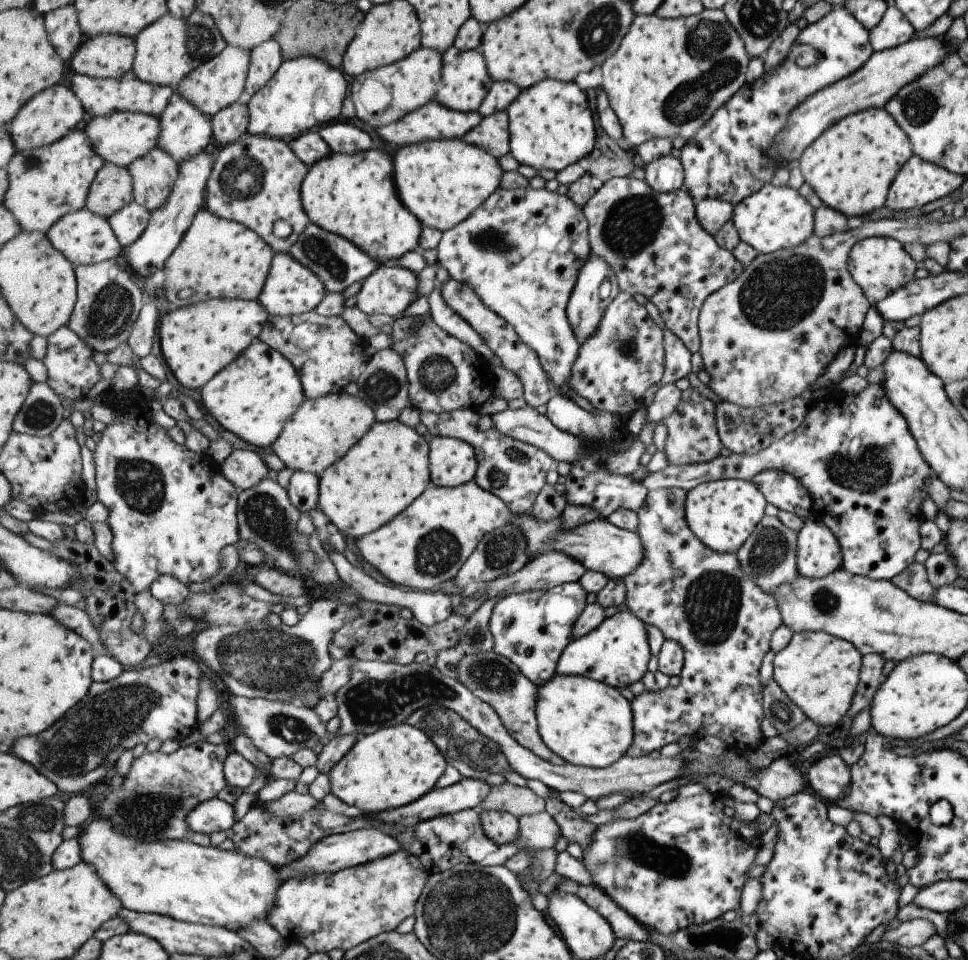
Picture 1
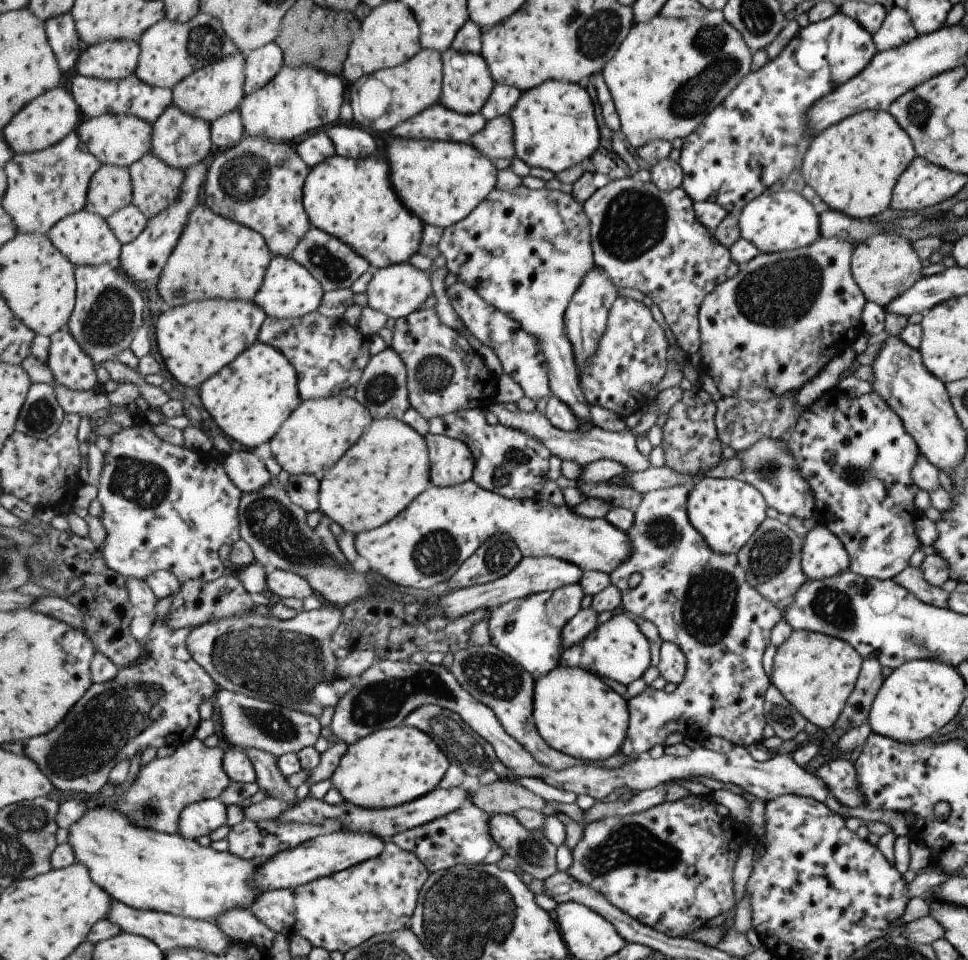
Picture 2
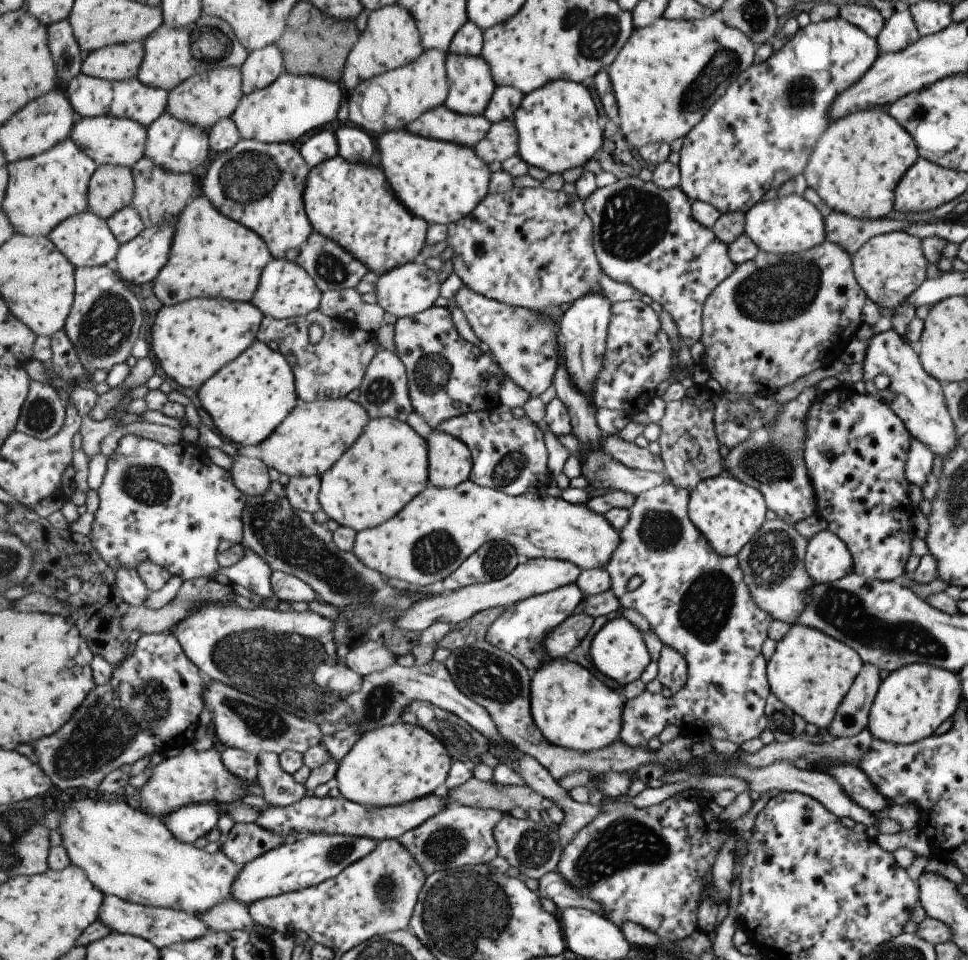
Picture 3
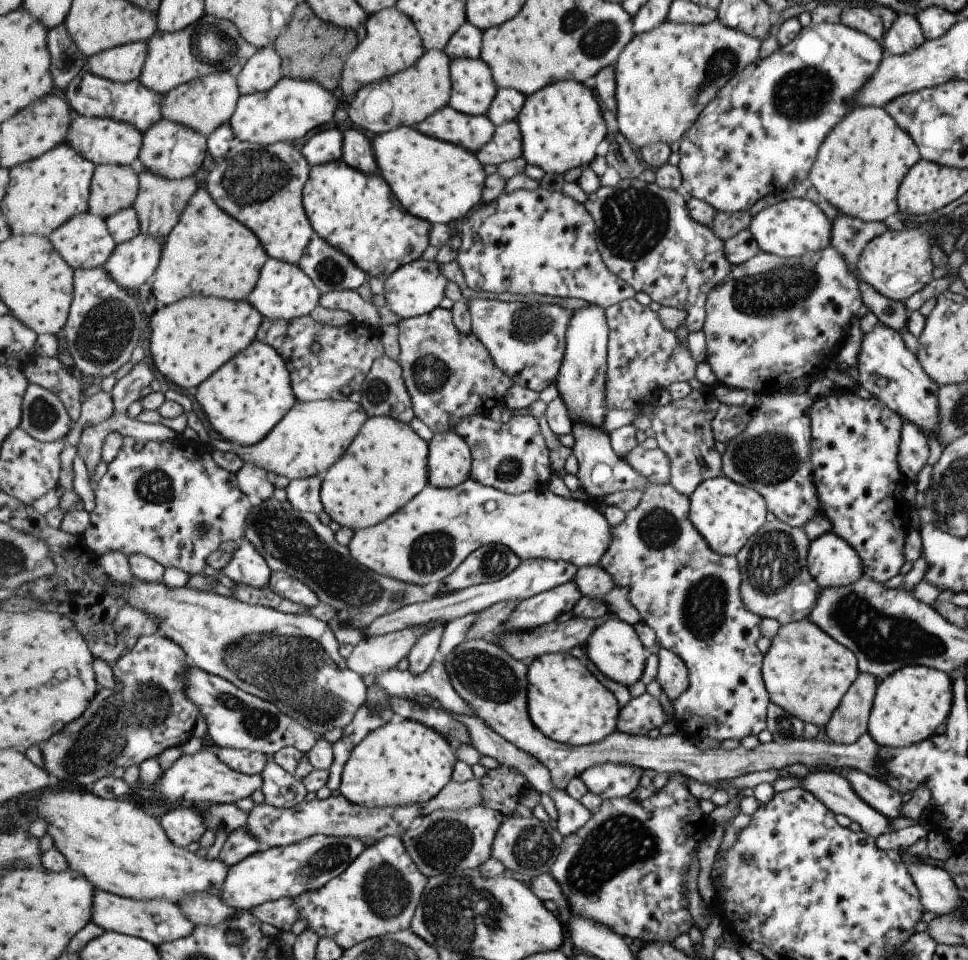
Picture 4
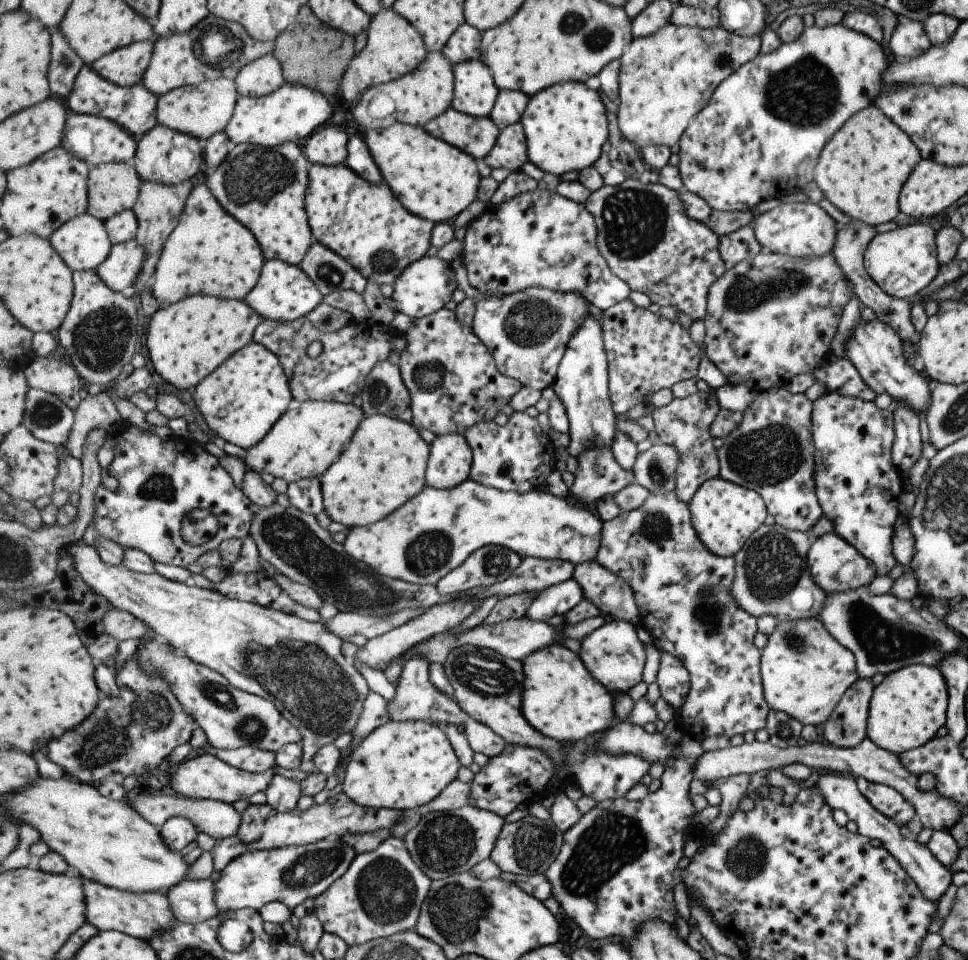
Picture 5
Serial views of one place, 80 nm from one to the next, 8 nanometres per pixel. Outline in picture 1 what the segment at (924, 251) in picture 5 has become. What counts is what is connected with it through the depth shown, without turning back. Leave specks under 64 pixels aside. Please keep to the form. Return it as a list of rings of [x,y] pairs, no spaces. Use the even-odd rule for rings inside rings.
[[[867,237],[854,243],[846,265],[853,282],[859,285],[864,297],[874,305],[913,279],[915,263],[900,242],[887,237]]]

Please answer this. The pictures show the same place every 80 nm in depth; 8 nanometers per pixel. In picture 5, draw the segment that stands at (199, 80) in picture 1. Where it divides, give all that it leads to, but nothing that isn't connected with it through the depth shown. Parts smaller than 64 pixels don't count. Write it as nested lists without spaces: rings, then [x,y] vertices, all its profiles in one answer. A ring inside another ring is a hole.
[[[219,77],[200,85],[187,85],[160,96],[156,117],[159,124],[177,132],[188,134],[206,143],[217,133],[223,133],[236,112],[240,100],[236,82],[233,79]]]

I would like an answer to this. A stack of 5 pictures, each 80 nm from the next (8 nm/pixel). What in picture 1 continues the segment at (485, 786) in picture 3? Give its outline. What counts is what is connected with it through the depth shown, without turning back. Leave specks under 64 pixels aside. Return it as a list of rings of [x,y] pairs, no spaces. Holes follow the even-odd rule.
[[[509,782],[492,785],[491,792],[483,799],[485,811],[507,811],[517,817],[523,814],[539,814],[546,810],[546,800],[537,796],[531,788],[519,787]]]

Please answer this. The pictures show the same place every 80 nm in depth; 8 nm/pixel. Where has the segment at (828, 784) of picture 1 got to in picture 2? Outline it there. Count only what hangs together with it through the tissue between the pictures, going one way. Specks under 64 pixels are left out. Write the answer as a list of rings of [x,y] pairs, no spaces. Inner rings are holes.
[[[843,759],[831,760],[821,765],[814,773],[842,805],[853,808],[864,806],[864,798],[858,789],[854,766]]]

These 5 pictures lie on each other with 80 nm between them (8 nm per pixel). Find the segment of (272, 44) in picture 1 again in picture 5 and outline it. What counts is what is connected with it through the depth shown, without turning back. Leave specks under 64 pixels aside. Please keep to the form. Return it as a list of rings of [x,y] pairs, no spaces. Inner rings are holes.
[[[269,53],[245,66],[235,82],[243,97],[267,96],[286,83],[284,67],[275,54]]]

